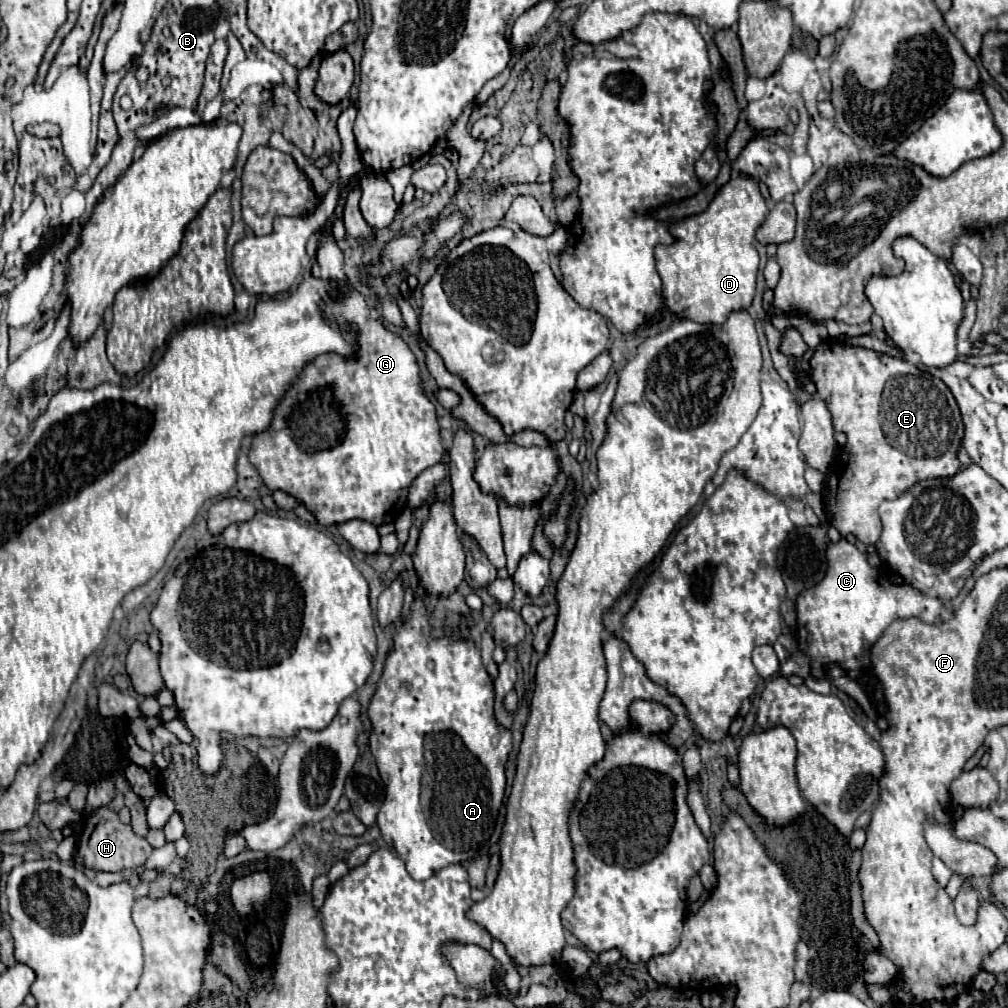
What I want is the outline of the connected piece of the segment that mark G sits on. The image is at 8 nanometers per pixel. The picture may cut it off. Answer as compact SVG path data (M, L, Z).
M325 235L325 239L319 243L311 274L316 278L331 279L345 285L337 295L323 299L321 309L329 321L333 321L341 329L351 329L357 333L359 349L351 357L343 357L337 353L323 353L315 357L311 363L303 367L303 371L297 375L297 381L293 381L291 389L309 391L313 383L337 383L337 391L341 391L341 395L345 395L345 399L353 403L353 427L349 427L347 423L345 439L337 447L325 451L325 455L313 455L313 459L309 459L309 455L301 455L301 451L293 447L293 439L289 439L289 431L285 431L285 423L281 423L281 417L275 415L265 431L253 435L249 461L259 471L259 477L271 491L283 489L293 497L297 497L317 517L319 525L327 527L351 519L361 519L371 525L393 523L407 507L407 489L411 481L425 467L439 463L445 453L441 445L441 429L437 421L435 403L425 395L421 383L421 369L409 345L397 333L387 331L379 319L371 317L365 297L353 287L353 283L349 283L349 277L345 273L343 253L331 235Z

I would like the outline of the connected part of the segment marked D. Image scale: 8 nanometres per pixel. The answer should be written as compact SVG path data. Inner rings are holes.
M737 177L731 179L721 193L715 195L715 199L709 203L709 207L693 217L687 217L671 227L671 233L675 235L673 245L657 245L655 247L655 261L657 271L663 281L663 297L665 305L671 313L675 313L679 319L691 319L697 323L723 323L731 311L747 309L755 297L755 281L757 281L757 269L759 269L759 253L755 249L755 231L765 221L769 209L767 203L753 179Z

